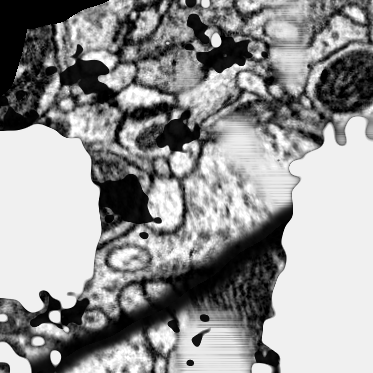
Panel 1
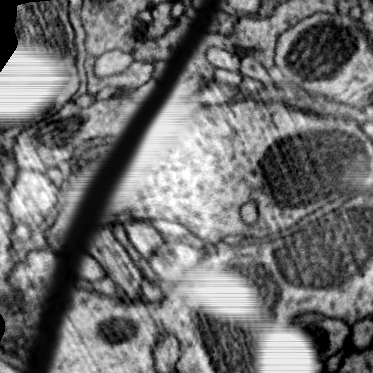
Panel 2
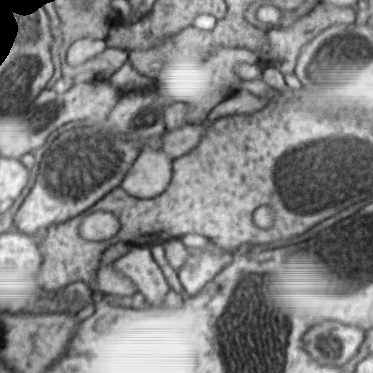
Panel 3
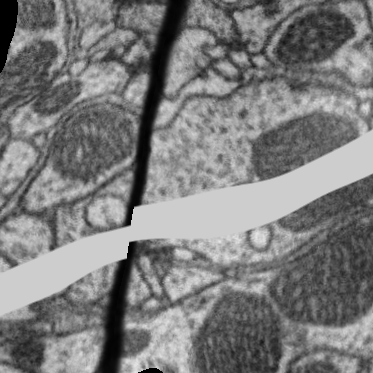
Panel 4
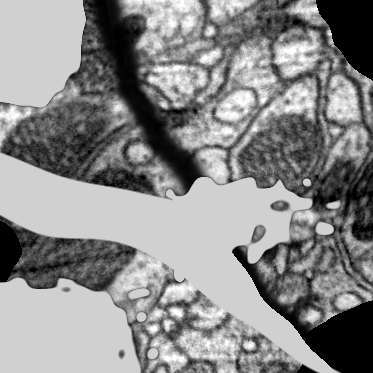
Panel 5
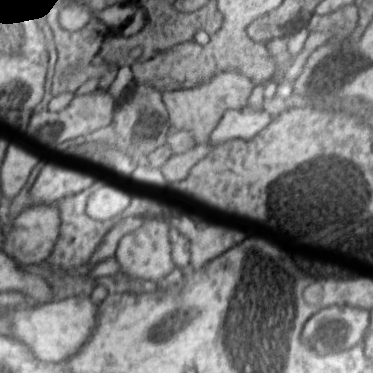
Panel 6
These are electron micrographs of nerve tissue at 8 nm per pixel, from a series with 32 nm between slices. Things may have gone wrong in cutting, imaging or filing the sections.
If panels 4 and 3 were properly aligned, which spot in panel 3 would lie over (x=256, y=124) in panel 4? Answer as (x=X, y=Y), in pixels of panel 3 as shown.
(x=280, y=141)

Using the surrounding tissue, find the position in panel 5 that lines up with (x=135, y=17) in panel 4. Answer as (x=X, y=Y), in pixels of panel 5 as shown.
(x=292, y=288)

